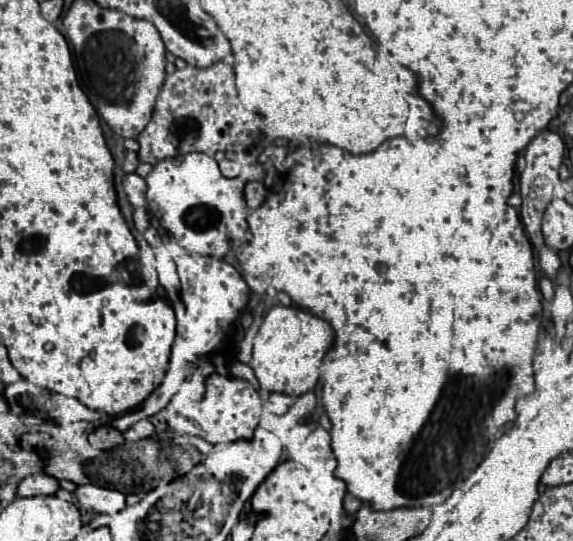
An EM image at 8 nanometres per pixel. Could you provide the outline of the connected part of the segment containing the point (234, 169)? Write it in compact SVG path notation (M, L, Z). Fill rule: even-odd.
M222 159L220 161L220 171L224 177L238 177L240 173L240 165L236 161L230 161L230 159Z

